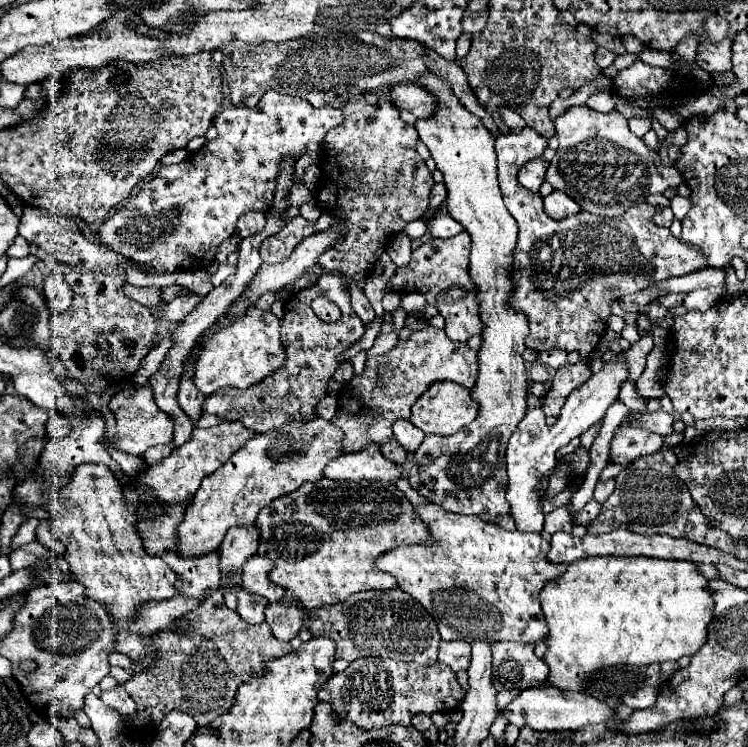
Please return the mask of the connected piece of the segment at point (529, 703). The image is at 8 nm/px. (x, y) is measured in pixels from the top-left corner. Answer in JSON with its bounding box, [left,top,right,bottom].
[508,685,622,731]

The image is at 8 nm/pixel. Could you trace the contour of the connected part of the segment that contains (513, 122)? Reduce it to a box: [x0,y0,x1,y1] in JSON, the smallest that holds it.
[496,107,706,359]

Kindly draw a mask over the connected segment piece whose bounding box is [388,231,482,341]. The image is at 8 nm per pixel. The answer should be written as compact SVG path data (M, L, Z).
M466 231L448 239L430 239L412 251L412 259L406 267L396 269L396 273L388 279L388 291L402 295L422 293L428 305L434 305L446 319L446 335L452 341L468 341L482 329L476 305L476 287L468 275L468 255L470 235Z

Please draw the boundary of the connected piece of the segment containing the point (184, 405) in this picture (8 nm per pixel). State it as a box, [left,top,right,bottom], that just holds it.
[178,359,206,427]

